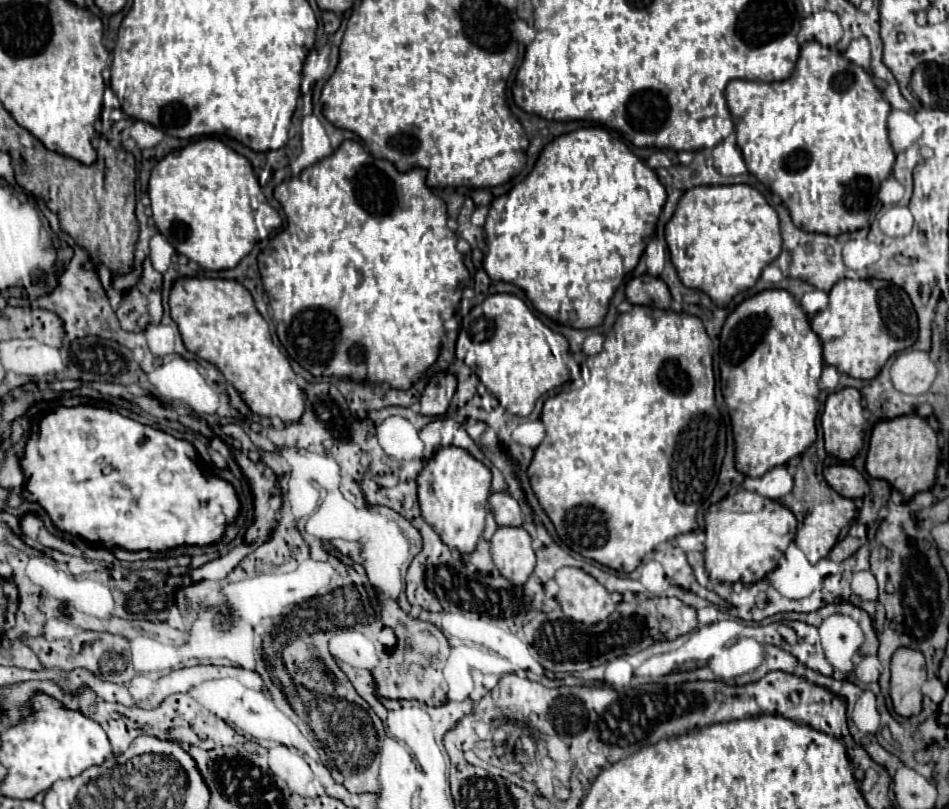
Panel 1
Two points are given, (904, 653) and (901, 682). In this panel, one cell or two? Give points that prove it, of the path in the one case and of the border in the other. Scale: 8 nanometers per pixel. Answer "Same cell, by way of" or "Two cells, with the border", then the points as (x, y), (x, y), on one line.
Same cell, by way of (898, 668)

